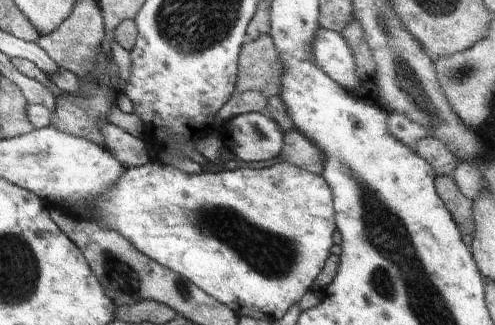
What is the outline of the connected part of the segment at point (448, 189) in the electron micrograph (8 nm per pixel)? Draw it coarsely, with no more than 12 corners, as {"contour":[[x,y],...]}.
{"contour":[[450,176],[435,188],[470,248],[475,232],[473,201]]}

